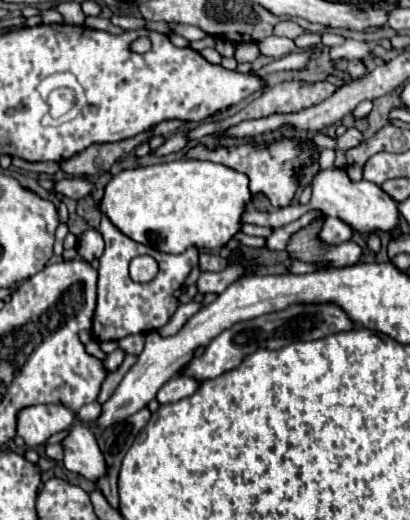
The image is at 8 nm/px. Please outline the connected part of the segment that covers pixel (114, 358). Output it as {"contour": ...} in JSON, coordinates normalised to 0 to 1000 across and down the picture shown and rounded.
{"contour":[[[283,671],[278,679],[268,679],[259,690],[254,690],[254,706],[259,706],[259,713],[278,713],[278,710],[288,710],[288,702],[298,698],[298,690],[302,690],[302,671]]]}

